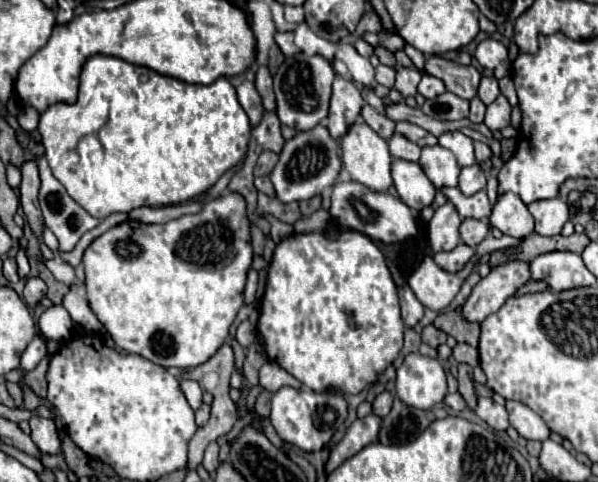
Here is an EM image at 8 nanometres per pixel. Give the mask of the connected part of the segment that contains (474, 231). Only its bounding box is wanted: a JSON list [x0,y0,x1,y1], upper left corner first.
[460,219,490,247]

